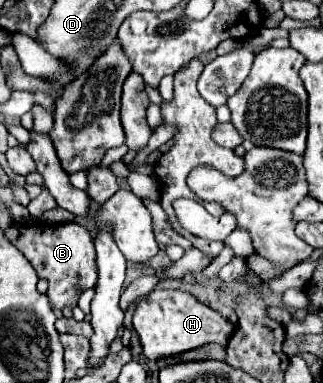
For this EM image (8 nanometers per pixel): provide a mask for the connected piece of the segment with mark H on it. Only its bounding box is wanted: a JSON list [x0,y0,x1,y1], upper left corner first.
[132,290,234,360]

